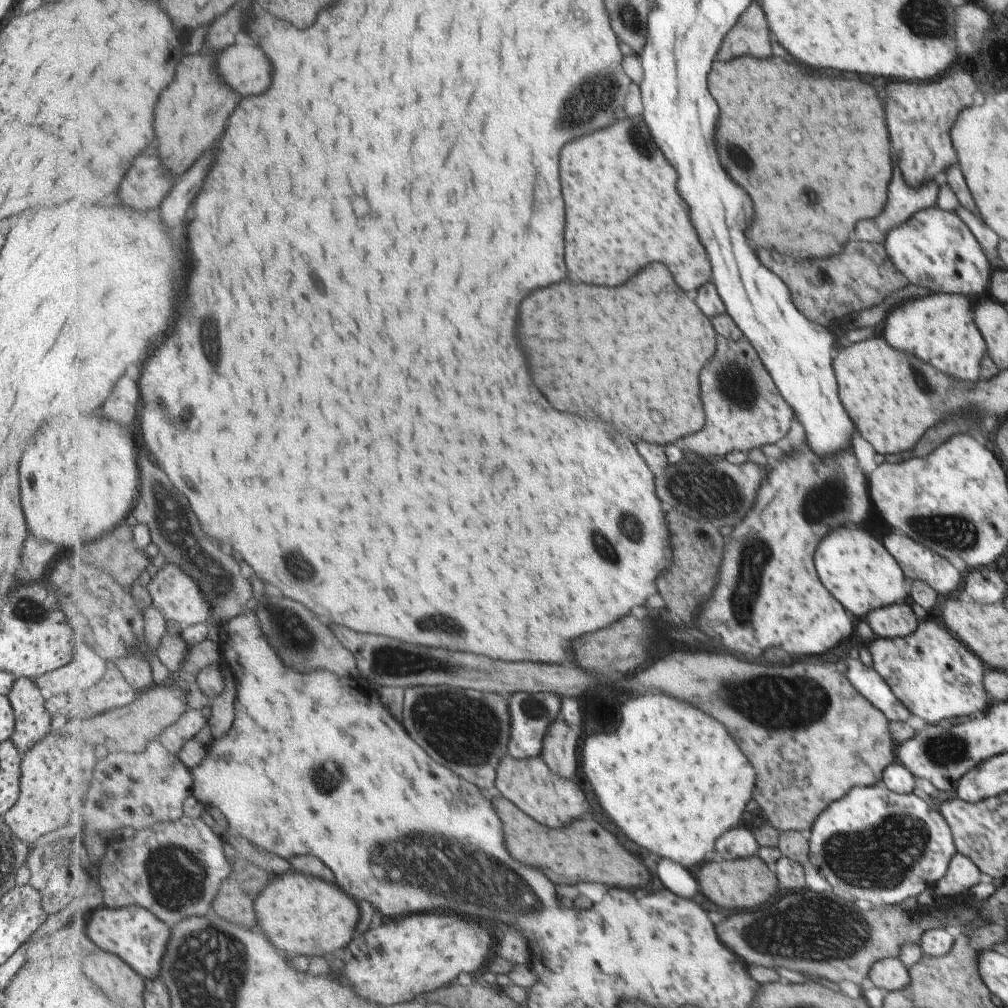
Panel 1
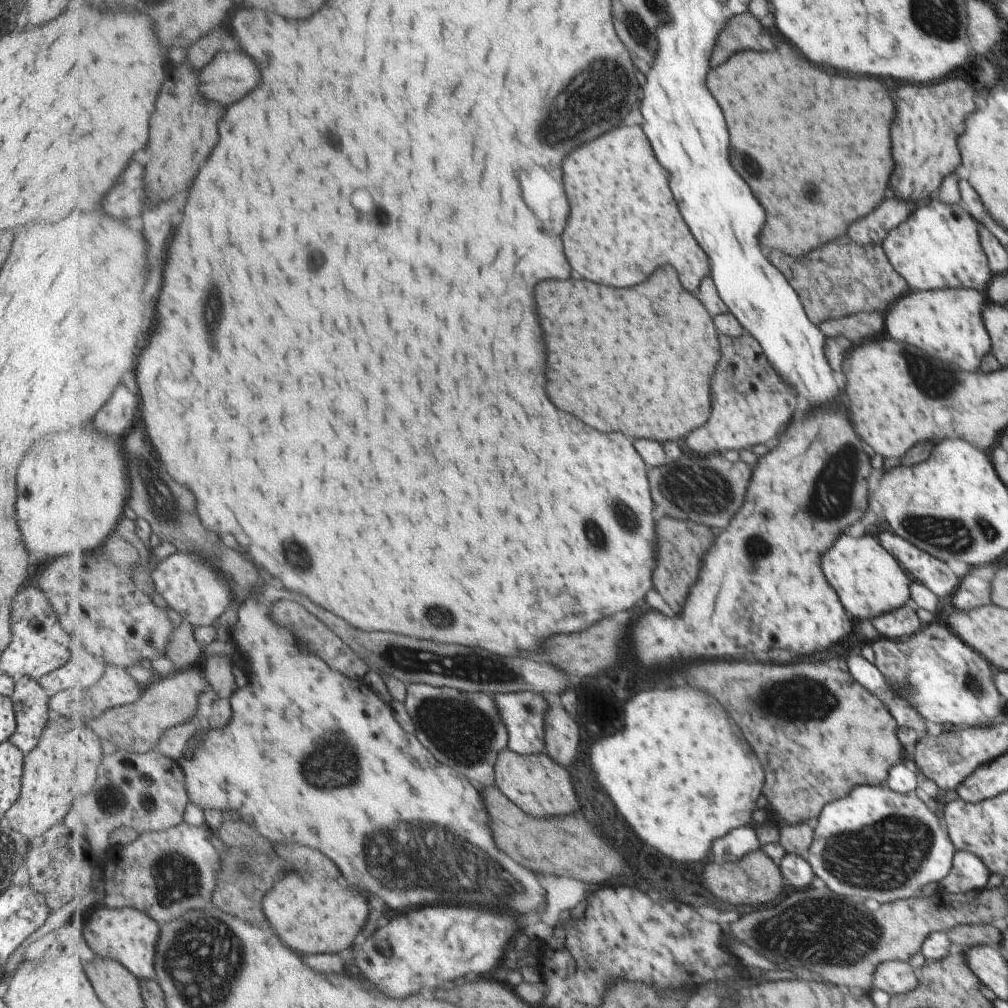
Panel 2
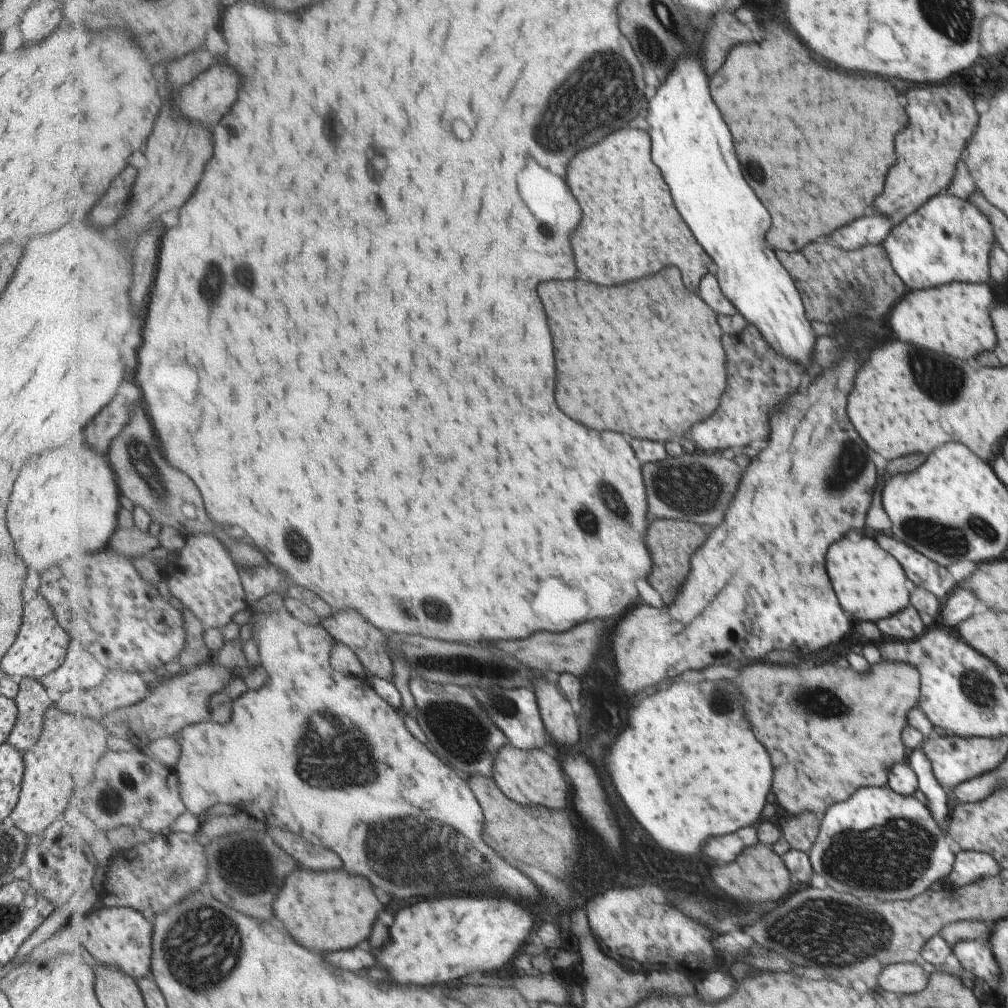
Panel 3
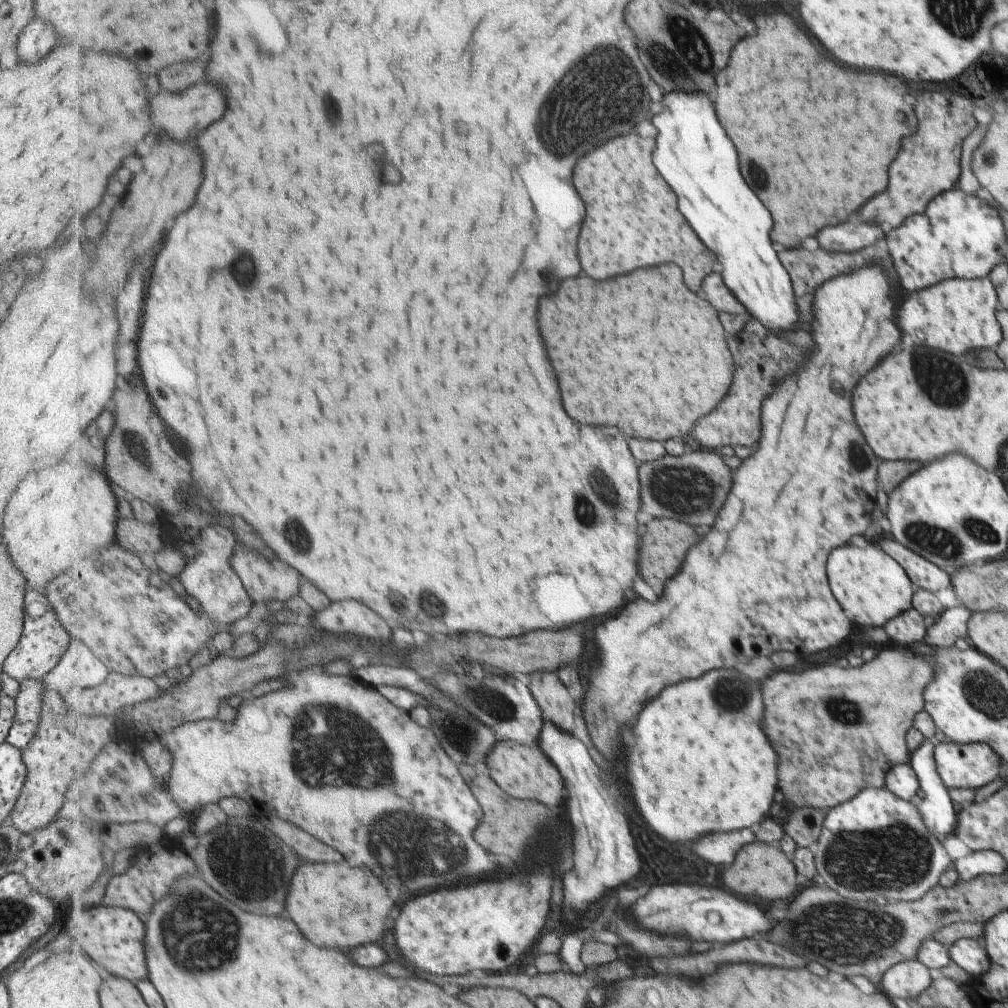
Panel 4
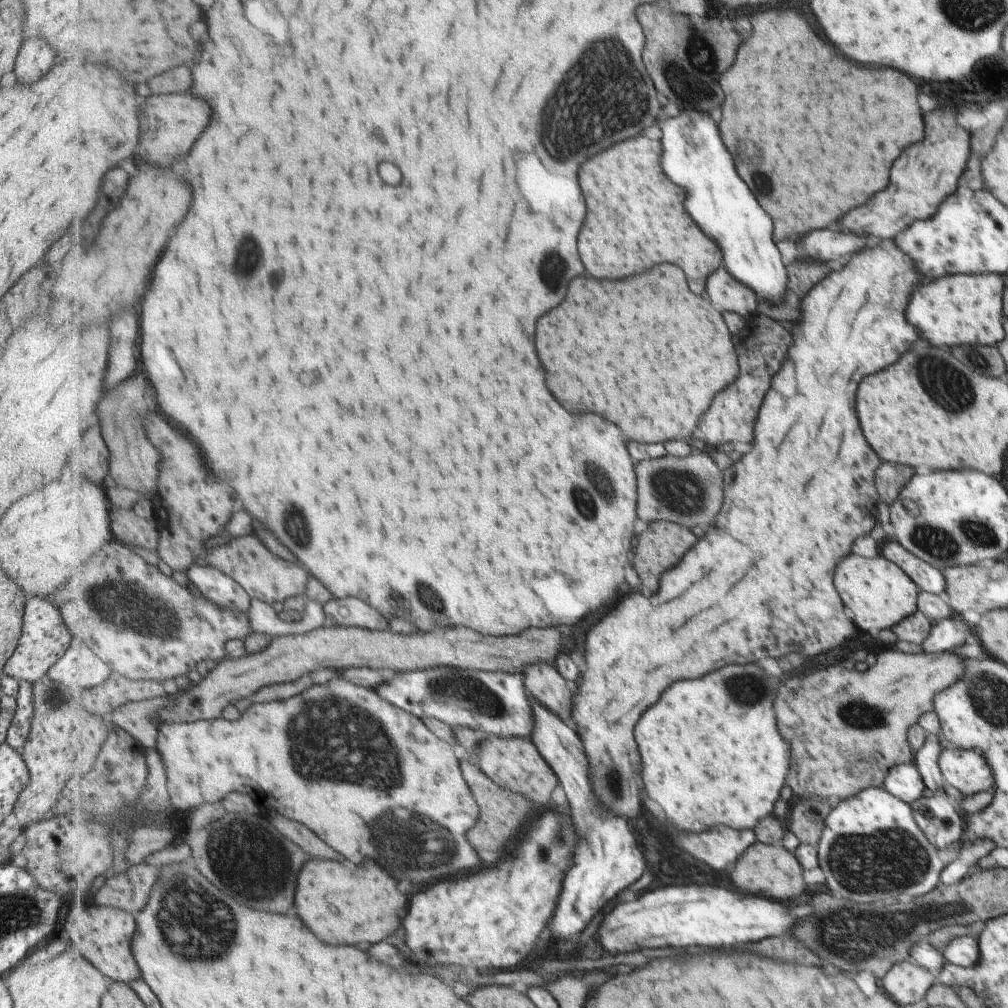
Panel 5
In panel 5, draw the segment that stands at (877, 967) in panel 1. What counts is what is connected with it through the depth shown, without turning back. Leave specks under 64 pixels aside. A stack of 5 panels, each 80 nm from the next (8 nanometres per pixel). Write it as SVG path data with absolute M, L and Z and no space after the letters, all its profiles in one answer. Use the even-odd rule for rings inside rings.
M908 958L896 962L881 980L885 994L889 994L889 998L893 998L893 1002L899 1002L901 1006L909 1004L920 1007L931 984L933 976L927 972L927 968Z

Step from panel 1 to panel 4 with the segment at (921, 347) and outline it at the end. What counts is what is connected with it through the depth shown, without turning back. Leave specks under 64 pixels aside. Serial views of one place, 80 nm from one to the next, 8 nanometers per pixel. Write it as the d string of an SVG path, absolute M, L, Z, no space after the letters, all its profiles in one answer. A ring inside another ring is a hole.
M989 277L950 278L911 292L899 308L899 326L913 344L959 356L973 348L994 349L1000 344L1003 331L996 318L998 307L999 297Z

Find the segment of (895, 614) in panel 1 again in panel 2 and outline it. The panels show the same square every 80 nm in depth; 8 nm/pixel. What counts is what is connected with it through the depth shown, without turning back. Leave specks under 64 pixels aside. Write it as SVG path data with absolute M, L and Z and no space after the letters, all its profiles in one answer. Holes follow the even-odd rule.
M907 604L888 613L878 614L869 621L879 637L893 640L911 636L923 627L915 615L915 607Z

